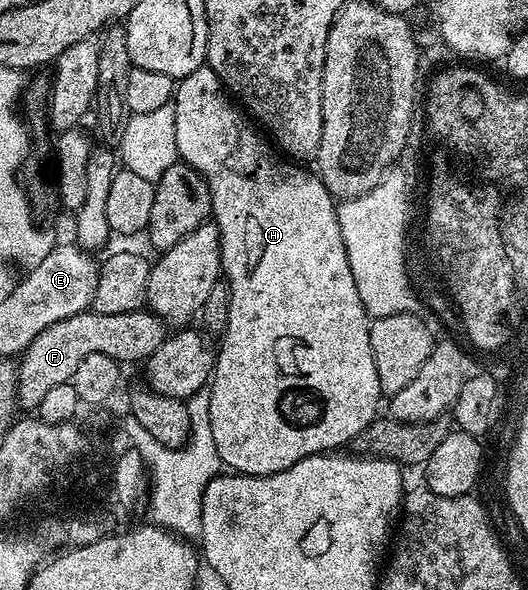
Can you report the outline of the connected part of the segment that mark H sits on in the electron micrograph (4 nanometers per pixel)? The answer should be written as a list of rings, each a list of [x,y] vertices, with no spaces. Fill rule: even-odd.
[[[206,65],[198,67],[193,73],[178,80],[173,106],[179,159],[189,164],[204,179],[211,194],[210,218],[219,230],[223,262],[221,275],[229,289],[229,321],[227,328],[221,332],[220,339],[223,340],[217,343],[215,365],[209,380],[209,420],[222,466],[240,475],[272,475],[289,469],[297,461],[310,455],[322,455],[346,448],[357,437],[357,433],[366,429],[380,414],[381,392],[377,381],[377,365],[373,365],[373,349],[369,345],[371,319],[361,305],[361,297],[357,297],[357,285],[353,285],[353,269],[349,269],[349,257],[345,253],[345,241],[341,237],[336,202],[314,170],[306,171],[303,168],[306,166],[288,161],[277,153],[276,148],[266,138],[263,140],[251,128],[252,120],[232,102],[213,68]]]

